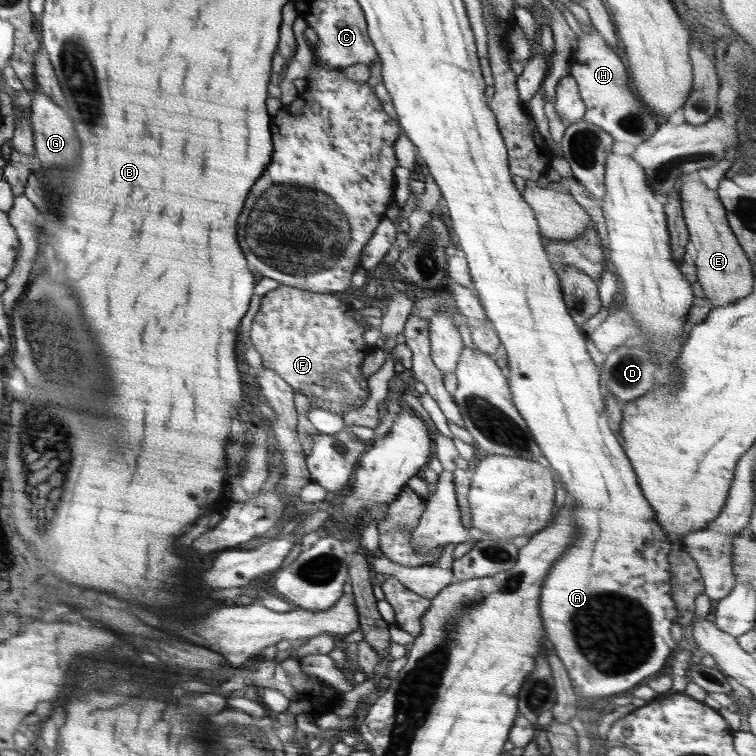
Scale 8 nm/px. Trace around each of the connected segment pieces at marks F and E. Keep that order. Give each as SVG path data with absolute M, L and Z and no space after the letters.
M279 285L262 297L260 310L252 320L249 345L260 354L263 366L274 370L294 391L300 390L317 409L340 412L344 415L354 413L360 408L368 394L368 379L362 375L360 366L366 356L377 352L376 346L364 341L367 326L359 324L353 315L352 308L338 300L333 293L317 293Z
M696 174L683 175L680 180L678 192L683 217L689 233L689 242L692 242L696 249L696 272L704 294L713 303L714 308L726 307L740 298L746 298L754 286L752 263L732 233L726 210L722 207L716 190L708 189Z

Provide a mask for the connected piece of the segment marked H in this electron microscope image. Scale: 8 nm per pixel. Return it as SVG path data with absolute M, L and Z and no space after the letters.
M580 25L578 49L574 52L574 64L570 68L579 88L586 112L581 120L592 122L614 137L635 147L650 139L660 125L659 119L646 106L634 98L628 84L629 75L622 63L620 52L614 51L594 25Z

